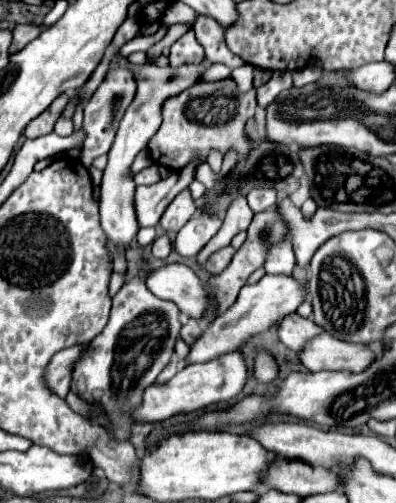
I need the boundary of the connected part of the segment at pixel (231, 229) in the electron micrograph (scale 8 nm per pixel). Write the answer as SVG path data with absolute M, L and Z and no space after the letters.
M246 196L234 198L232 204L228 206L226 218L224 218L224 226L218 230L216 238L212 238L212 240L202 248L202 252L198 254L198 262L204 264L212 252L228 246L230 240L232 240L238 232L242 232L242 230L248 228L250 220L252 220L252 210L250 210L248 204L246 204Z

